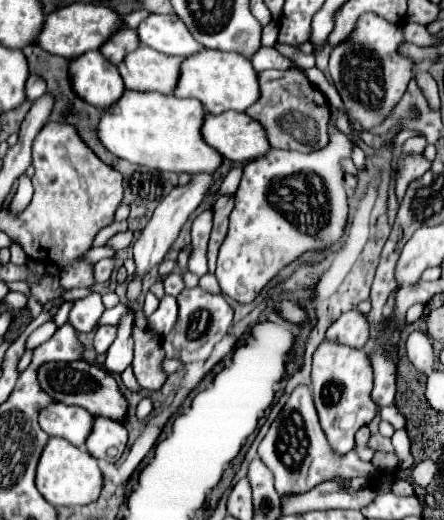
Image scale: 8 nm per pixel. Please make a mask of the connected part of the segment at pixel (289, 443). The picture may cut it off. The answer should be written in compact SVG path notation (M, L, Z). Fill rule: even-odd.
M298 384L294 388L288 402L284 404L284 408L276 416L276 420L270 424L264 440L260 442L258 456L272 470L274 484L276 484L276 490L280 496L306 492L306 490L318 486L320 482L332 480L334 476L342 476L350 482L356 476L364 476L364 478L372 480L376 474L376 468L370 462L362 462L354 454L354 450L348 452L346 456L336 456L330 450L326 436L318 424L310 386L306 386L306 384Z

